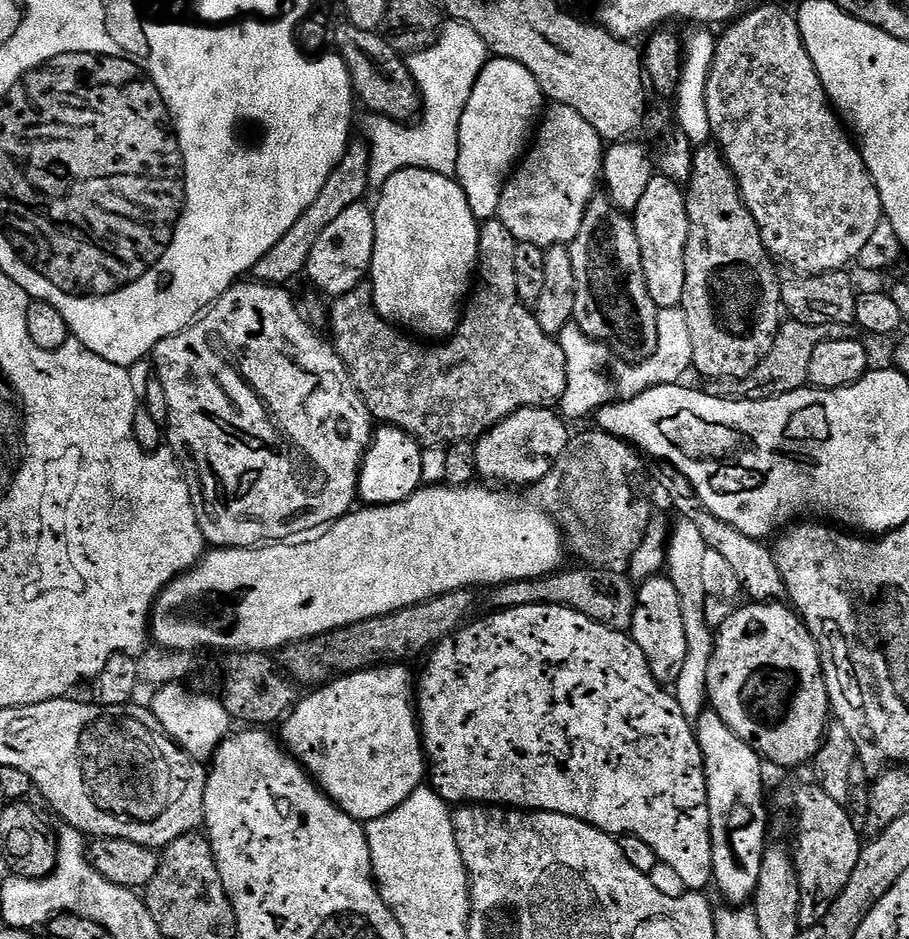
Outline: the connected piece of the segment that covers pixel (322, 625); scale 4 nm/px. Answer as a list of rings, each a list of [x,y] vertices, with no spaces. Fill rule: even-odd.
[[[451,486],[428,487],[421,487],[420,491],[397,504],[364,506],[361,507],[361,512],[353,510],[347,516],[336,521],[335,524],[323,529],[315,538],[308,538],[303,542],[273,542],[255,548],[216,548],[209,551],[191,572],[185,572],[177,580],[173,580],[164,589],[162,595],[157,598],[150,621],[151,639],[159,647],[170,651],[196,652],[197,650],[208,650],[206,648],[225,648],[228,654],[238,652],[272,654],[275,653],[275,648],[283,650],[290,644],[300,643],[301,640],[310,640],[317,636],[324,636],[328,632],[337,632],[339,628],[345,628],[370,618],[385,616],[391,612],[402,610],[406,606],[421,604],[463,588],[469,590],[486,588],[485,590],[488,590],[497,584],[509,584],[515,580],[537,580],[543,576],[550,576],[553,572],[561,571],[562,565],[565,563],[565,561],[563,562],[564,554],[566,555],[565,538],[561,533],[560,525],[544,508],[535,503],[532,503],[533,505],[527,504],[522,497],[515,496],[512,493],[515,491],[497,490],[492,486],[484,486],[488,488],[476,488],[477,486],[465,486],[463,488]]]

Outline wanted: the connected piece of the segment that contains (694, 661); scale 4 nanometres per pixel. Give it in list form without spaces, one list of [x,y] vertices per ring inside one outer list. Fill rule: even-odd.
[[[681,517],[671,527],[671,534],[667,542],[666,574],[675,589],[679,592],[682,603],[683,626],[686,633],[686,659],[674,686],[674,695],[686,718],[695,722],[708,706],[708,672],[710,658],[713,656],[715,633],[708,621],[708,605],[710,598],[703,585],[703,559],[708,547],[705,539],[699,533],[698,526],[690,519]]]

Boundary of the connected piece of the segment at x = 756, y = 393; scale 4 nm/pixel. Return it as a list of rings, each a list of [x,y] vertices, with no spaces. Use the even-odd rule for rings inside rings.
[[[787,319],[780,325],[770,354],[749,376],[742,379],[728,379],[724,382],[724,396],[727,400],[765,400],[768,397],[792,393],[808,384],[809,364],[814,349],[822,342],[854,340],[859,337],[859,329],[852,324],[827,323],[823,326]]]

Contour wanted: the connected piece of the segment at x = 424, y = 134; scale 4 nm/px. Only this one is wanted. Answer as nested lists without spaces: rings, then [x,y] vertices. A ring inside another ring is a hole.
[[[448,22],[428,48],[407,57],[408,69],[420,90],[422,115],[418,122],[408,123],[373,115],[372,137],[366,143],[371,148],[370,168],[373,181],[389,180],[398,170],[425,168],[443,176],[455,177],[458,166],[458,126],[466,102],[474,90],[478,74],[490,59],[482,38],[463,22]]]

